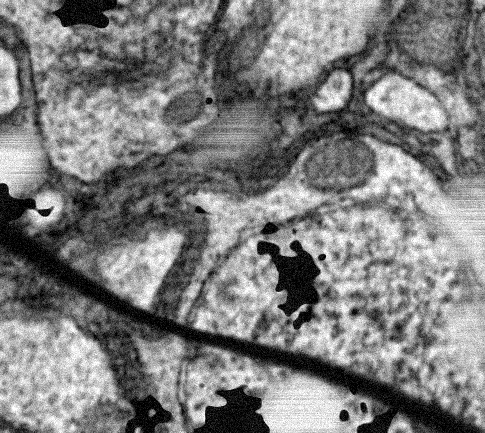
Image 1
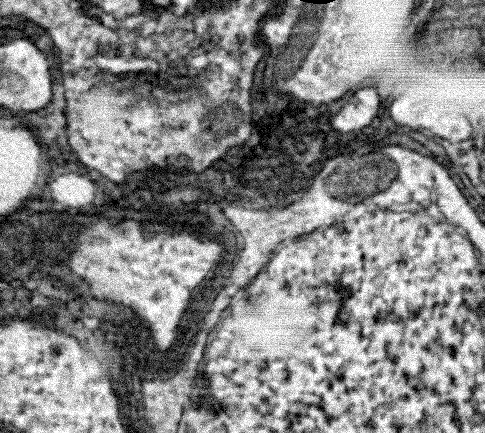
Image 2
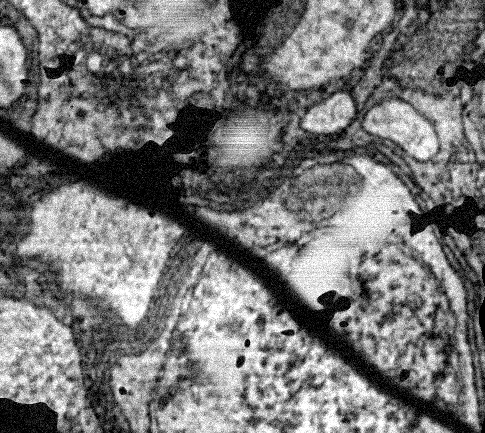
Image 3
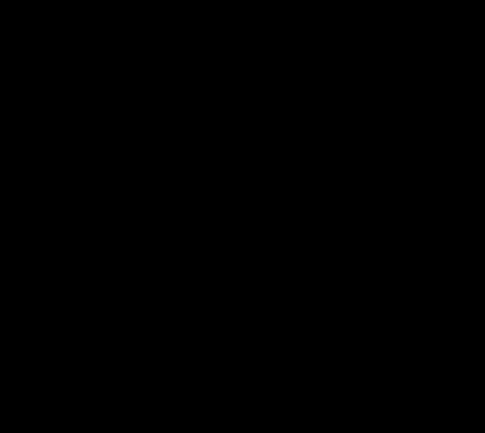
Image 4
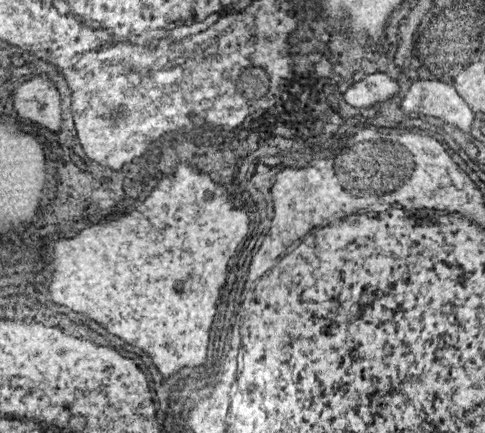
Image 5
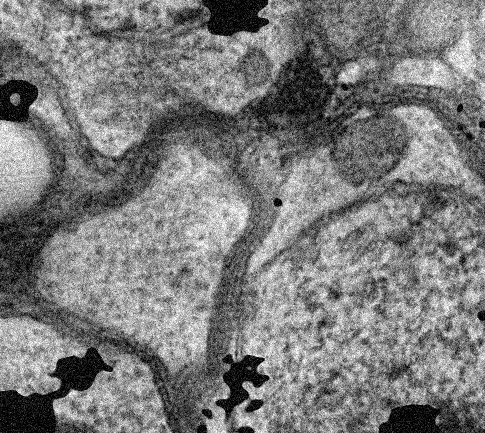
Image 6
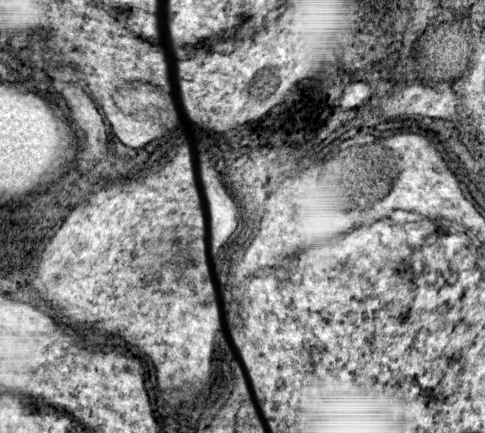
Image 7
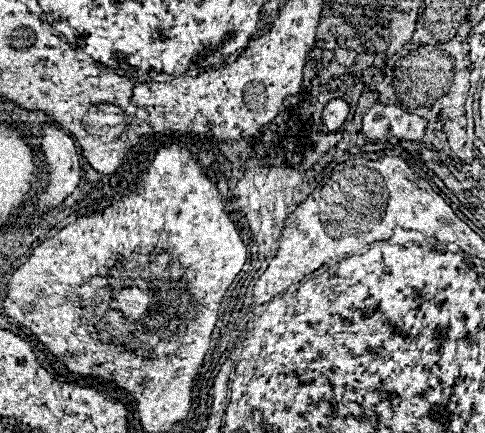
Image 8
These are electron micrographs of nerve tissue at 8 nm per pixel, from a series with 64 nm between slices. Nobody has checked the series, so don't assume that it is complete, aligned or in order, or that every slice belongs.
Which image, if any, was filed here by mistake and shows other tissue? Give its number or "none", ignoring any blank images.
none

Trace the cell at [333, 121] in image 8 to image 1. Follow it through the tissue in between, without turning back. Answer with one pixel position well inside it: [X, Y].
[334, 95]

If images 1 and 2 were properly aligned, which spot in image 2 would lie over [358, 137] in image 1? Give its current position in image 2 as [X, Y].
[384, 150]

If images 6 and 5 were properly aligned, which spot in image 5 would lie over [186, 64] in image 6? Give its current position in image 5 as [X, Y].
[183, 73]

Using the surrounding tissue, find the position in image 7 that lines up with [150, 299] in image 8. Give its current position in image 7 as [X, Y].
[169, 249]

